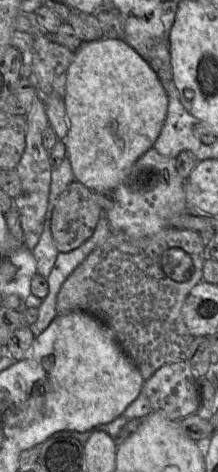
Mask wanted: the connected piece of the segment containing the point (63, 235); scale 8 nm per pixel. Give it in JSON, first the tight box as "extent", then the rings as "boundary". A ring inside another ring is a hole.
{"extent":[51,181,102,253],"boundary":[[[74,181],[59,196],[51,218],[51,232],[59,252],[68,253],[89,239],[102,208],[89,188]]]}

